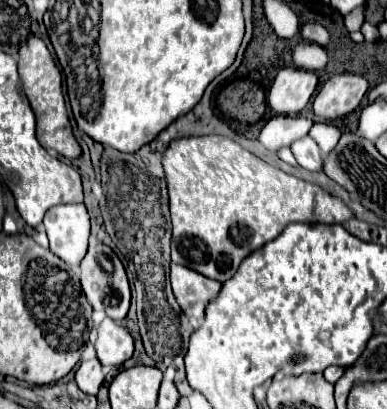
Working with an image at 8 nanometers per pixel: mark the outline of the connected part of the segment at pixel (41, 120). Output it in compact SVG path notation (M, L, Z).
M31 37L27 39L21 47L19 47L19 61L17 61L17 69L19 69L19 77L23 83L23 91L33 107L35 113L35 121L37 121L37 141L47 149L47 151L55 151L57 155L65 157L65 159L75 159L81 155L81 147L73 137L73 129L69 123L69 115L65 109L65 99L61 93L61 71L55 65L47 45L37 39Z

